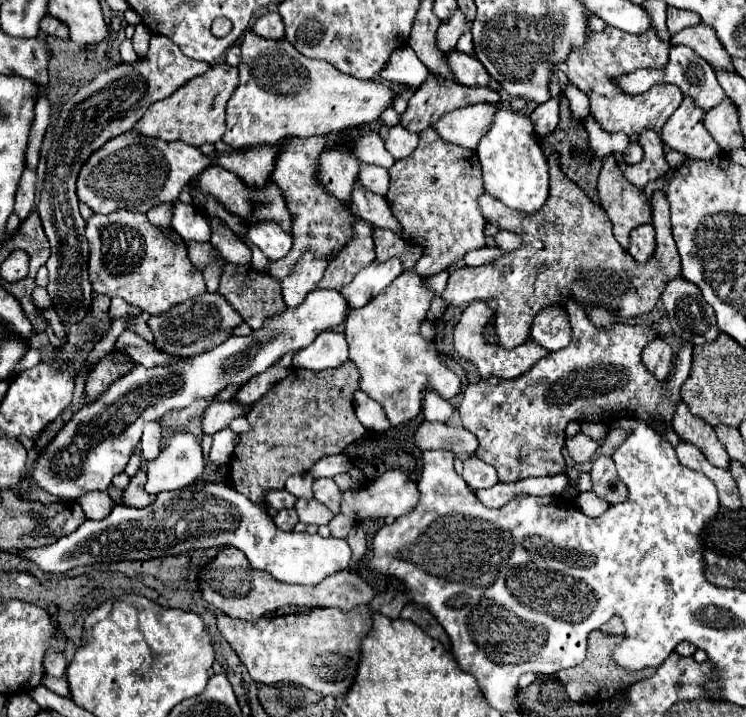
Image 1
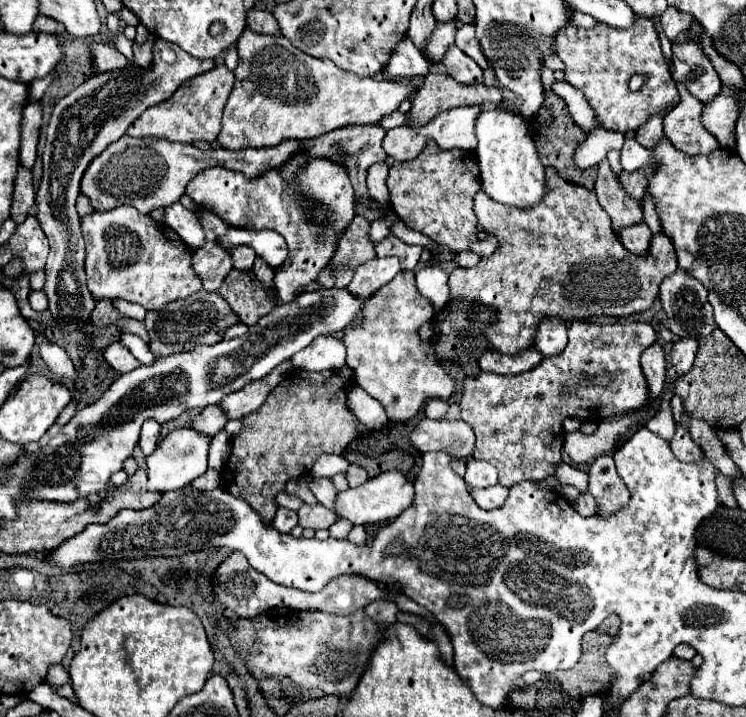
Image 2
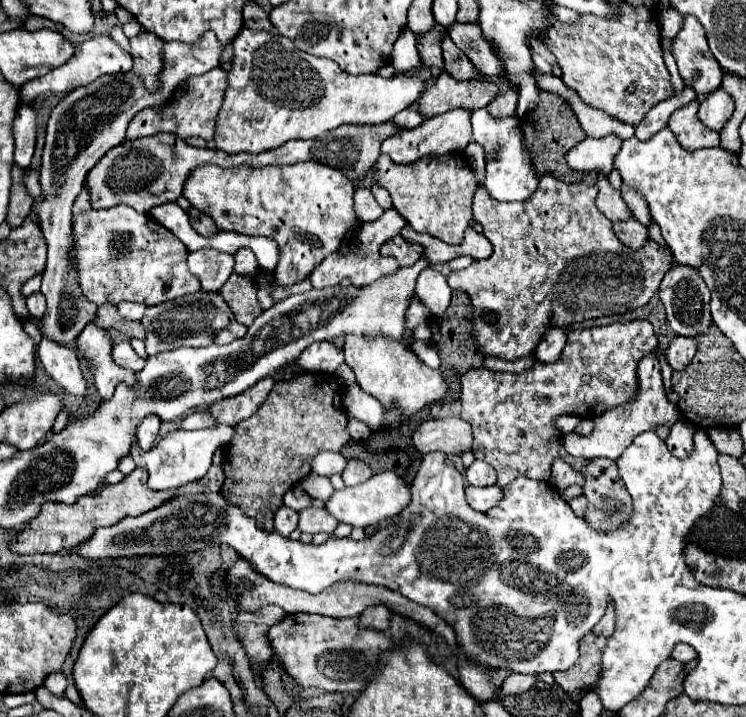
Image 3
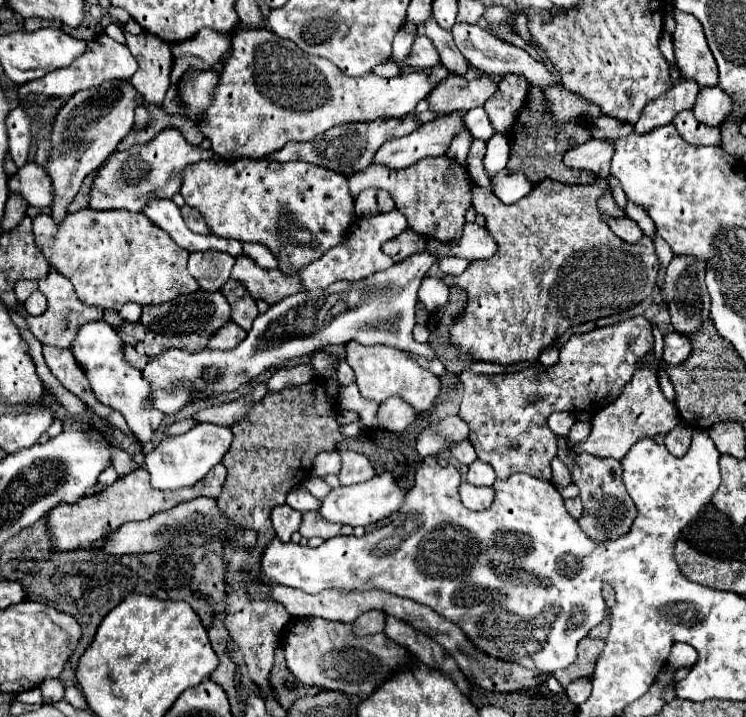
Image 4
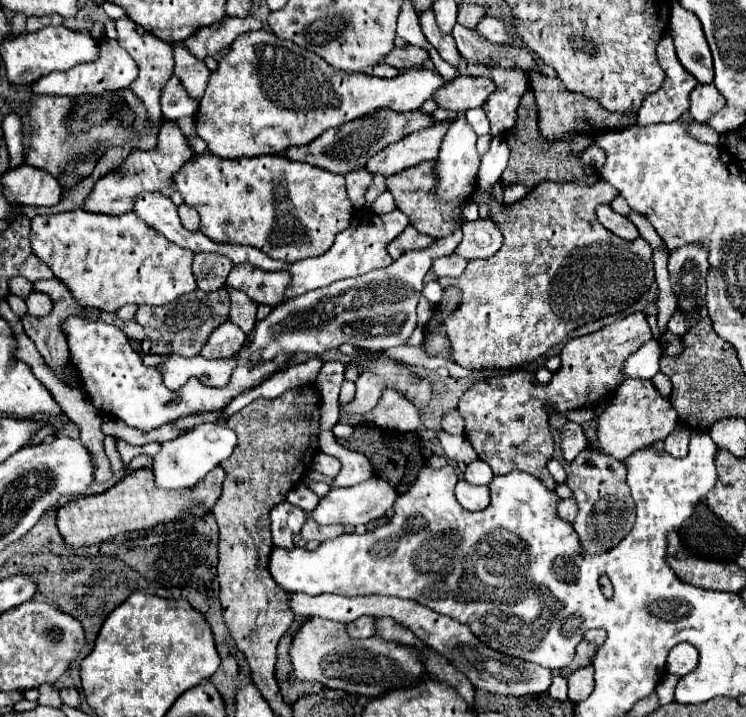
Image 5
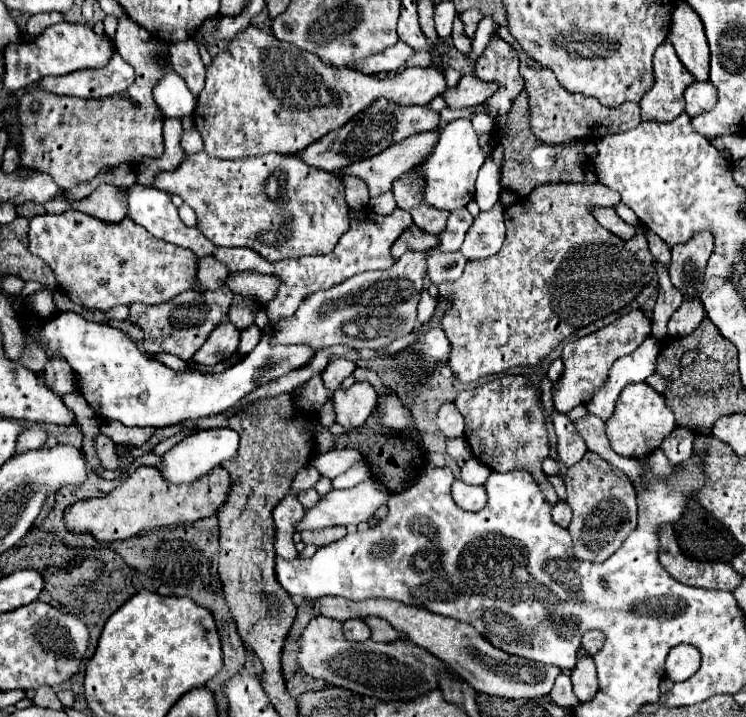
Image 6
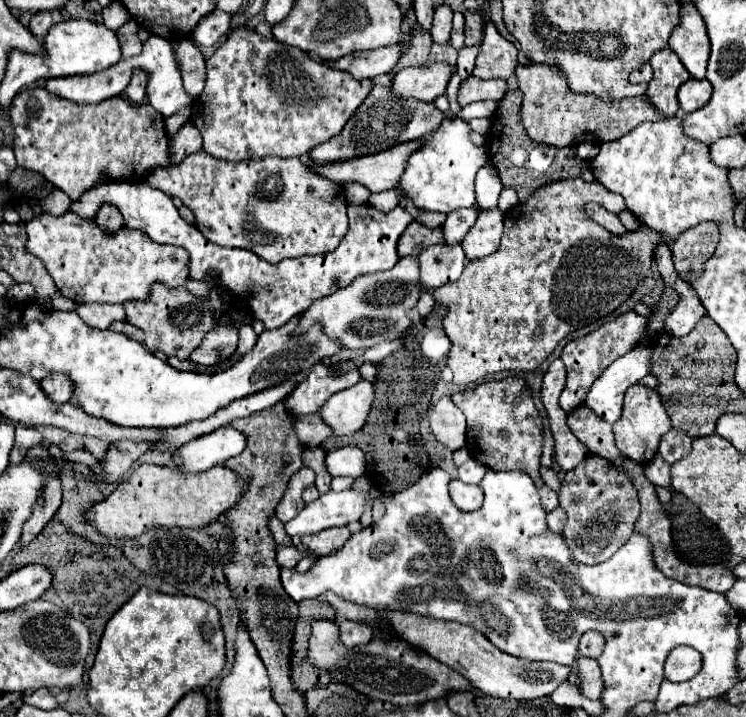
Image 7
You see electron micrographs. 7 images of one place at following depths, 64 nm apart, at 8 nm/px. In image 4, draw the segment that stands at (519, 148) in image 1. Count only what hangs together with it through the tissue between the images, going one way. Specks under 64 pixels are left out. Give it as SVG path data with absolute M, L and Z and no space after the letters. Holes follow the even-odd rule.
M483 107L469 110L466 114L466 124L468 124L468 130L472 130L474 138L482 142L488 142L496 134ZM508 168L494 174L490 178L490 184L494 196L498 196L498 200L502 200L504 204L518 202L520 198L528 196L528 192L534 188L522 172L510 172Z

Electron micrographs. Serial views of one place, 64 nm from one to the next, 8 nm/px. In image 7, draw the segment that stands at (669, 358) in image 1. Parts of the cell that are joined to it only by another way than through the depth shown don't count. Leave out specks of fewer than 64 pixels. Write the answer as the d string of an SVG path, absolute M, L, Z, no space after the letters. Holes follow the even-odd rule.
M634 384L632 388L628 388L626 396L624 396L624 406L622 406L622 416L620 420L612 426L614 428L614 440L616 440L616 448L630 460L638 462L638 464L648 464L652 460L652 456L658 452L658 444L660 438L672 430L672 422L670 416L666 414L662 400L658 398L658 392L640 384Z

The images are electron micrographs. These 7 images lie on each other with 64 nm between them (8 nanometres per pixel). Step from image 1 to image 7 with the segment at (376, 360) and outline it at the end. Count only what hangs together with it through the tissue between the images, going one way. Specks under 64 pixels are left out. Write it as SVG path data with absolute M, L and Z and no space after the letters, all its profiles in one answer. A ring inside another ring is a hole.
M358 382L352 388L330 396L318 414L334 428L336 436L350 436L364 426L372 400L374 386L370 382Z

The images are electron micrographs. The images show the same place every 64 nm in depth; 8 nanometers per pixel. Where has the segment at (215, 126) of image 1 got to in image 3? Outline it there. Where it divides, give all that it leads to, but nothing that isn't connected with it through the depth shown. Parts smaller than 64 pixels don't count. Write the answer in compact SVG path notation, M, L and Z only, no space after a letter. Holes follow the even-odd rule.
M220 66L206 72L206 74L192 76L176 88L174 96L160 110L144 108L140 114L136 114L134 120L128 126L126 138L136 140L136 138L152 136L152 134L158 134L158 132L168 132L168 134L174 134L182 140L188 140L188 138L194 138L194 136L204 138L204 140L212 140L214 126L216 126L216 116L220 112L226 88L228 88L228 72Z

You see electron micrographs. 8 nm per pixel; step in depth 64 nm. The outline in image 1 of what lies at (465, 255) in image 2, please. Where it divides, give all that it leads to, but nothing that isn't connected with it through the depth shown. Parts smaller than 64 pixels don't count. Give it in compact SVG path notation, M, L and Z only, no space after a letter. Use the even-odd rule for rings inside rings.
M478 248L478 250L472 250L466 254L464 262L468 266L480 266L480 264L488 264L492 260L498 260L500 256L504 256L506 252L502 248Z

